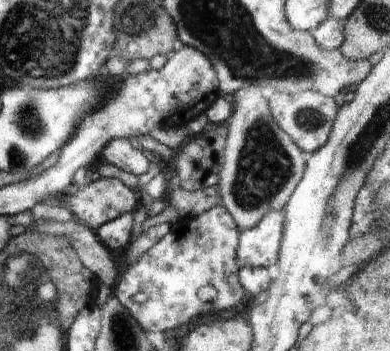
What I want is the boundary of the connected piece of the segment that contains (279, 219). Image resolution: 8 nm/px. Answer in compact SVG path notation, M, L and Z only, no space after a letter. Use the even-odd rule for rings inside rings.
M271 210L253 227L240 229L237 264L273 269L283 238L284 210Z

